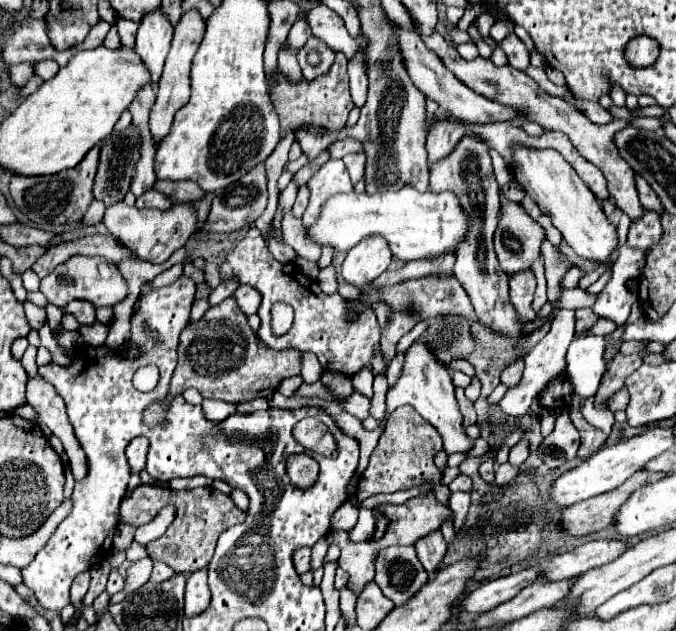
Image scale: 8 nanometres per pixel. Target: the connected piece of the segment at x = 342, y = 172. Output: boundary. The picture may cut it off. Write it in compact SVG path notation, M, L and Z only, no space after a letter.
M331 159L329 163L325 163L307 183L311 187L311 199L309 199L309 207L303 215L303 223L311 223L311 215L315 215L319 203L323 203L323 199L329 199L335 193L351 193L353 191L353 183L349 179L349 173L343 165L341 159Z

